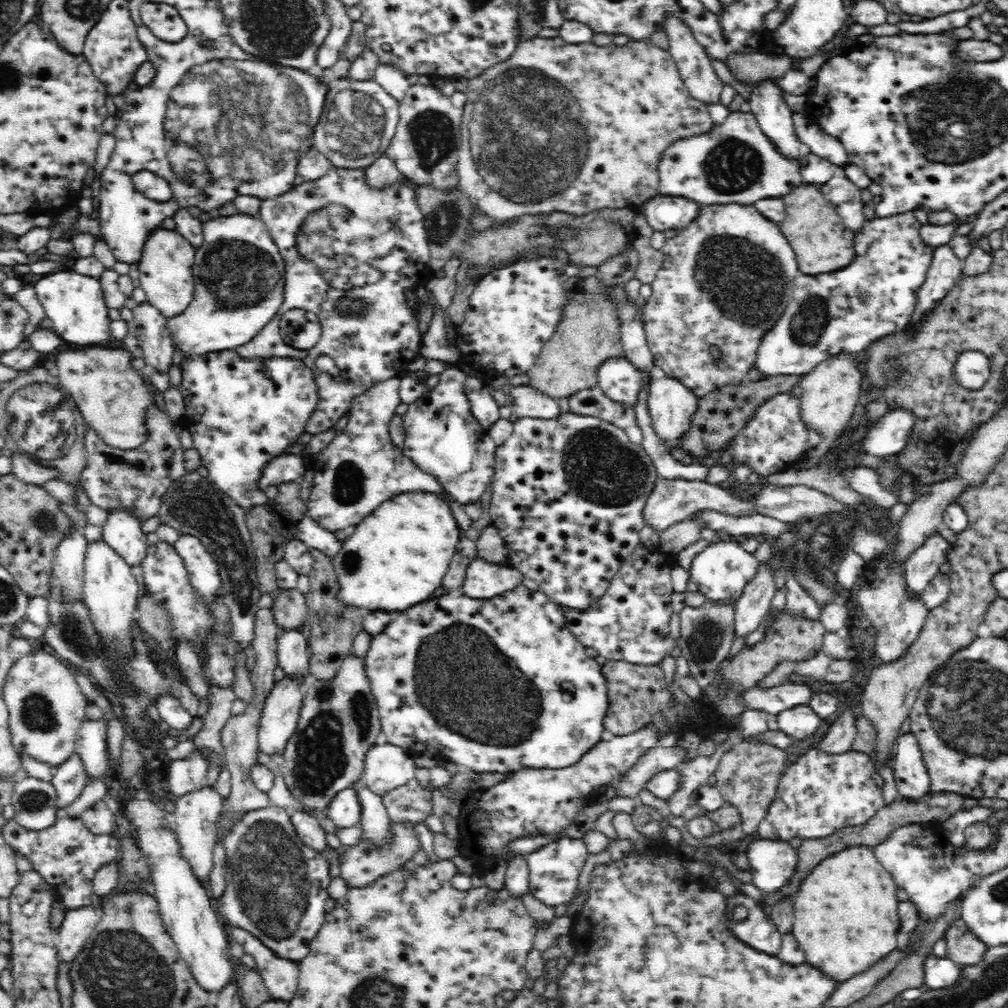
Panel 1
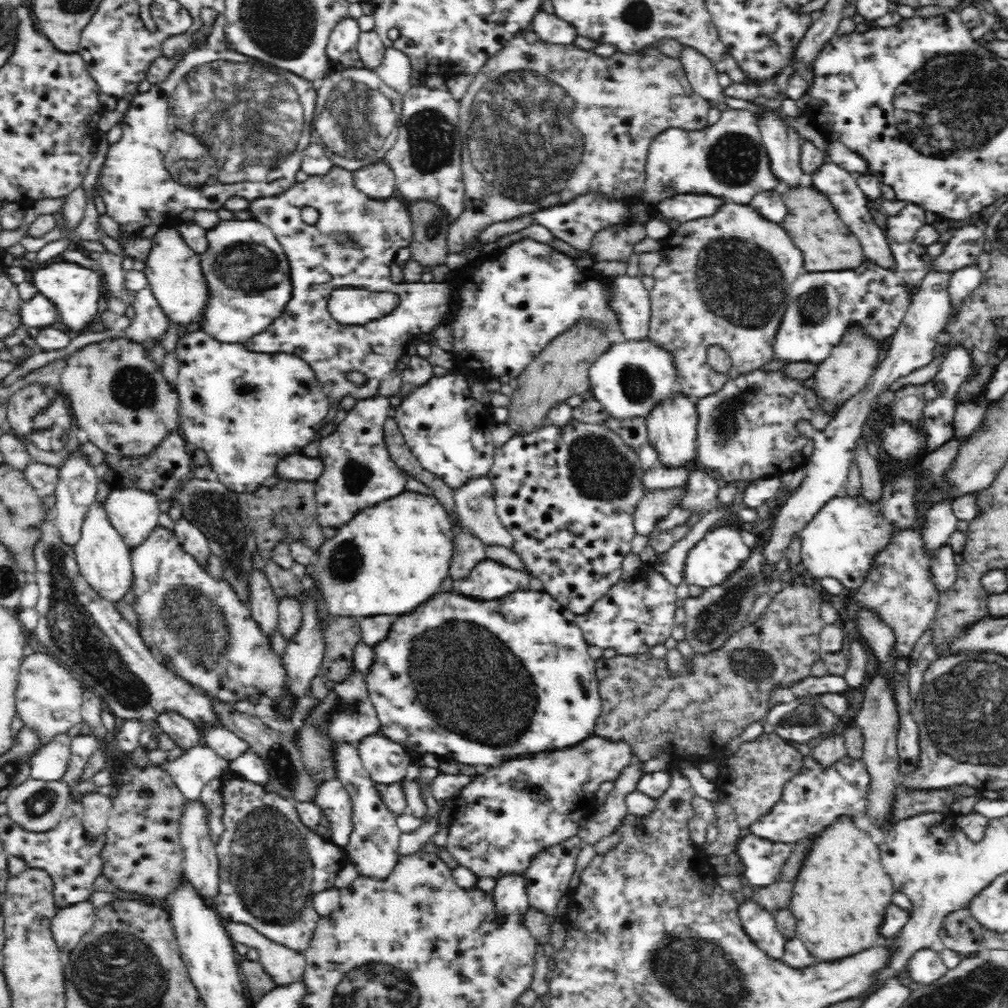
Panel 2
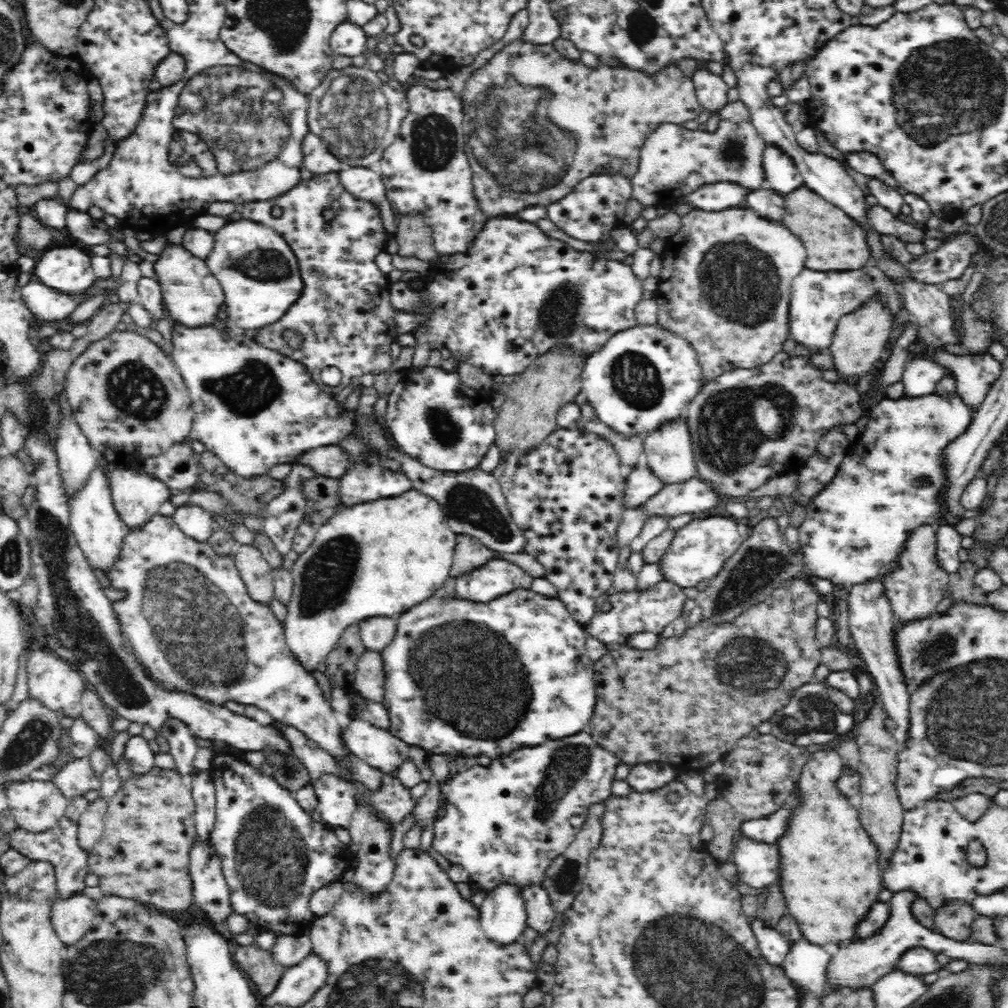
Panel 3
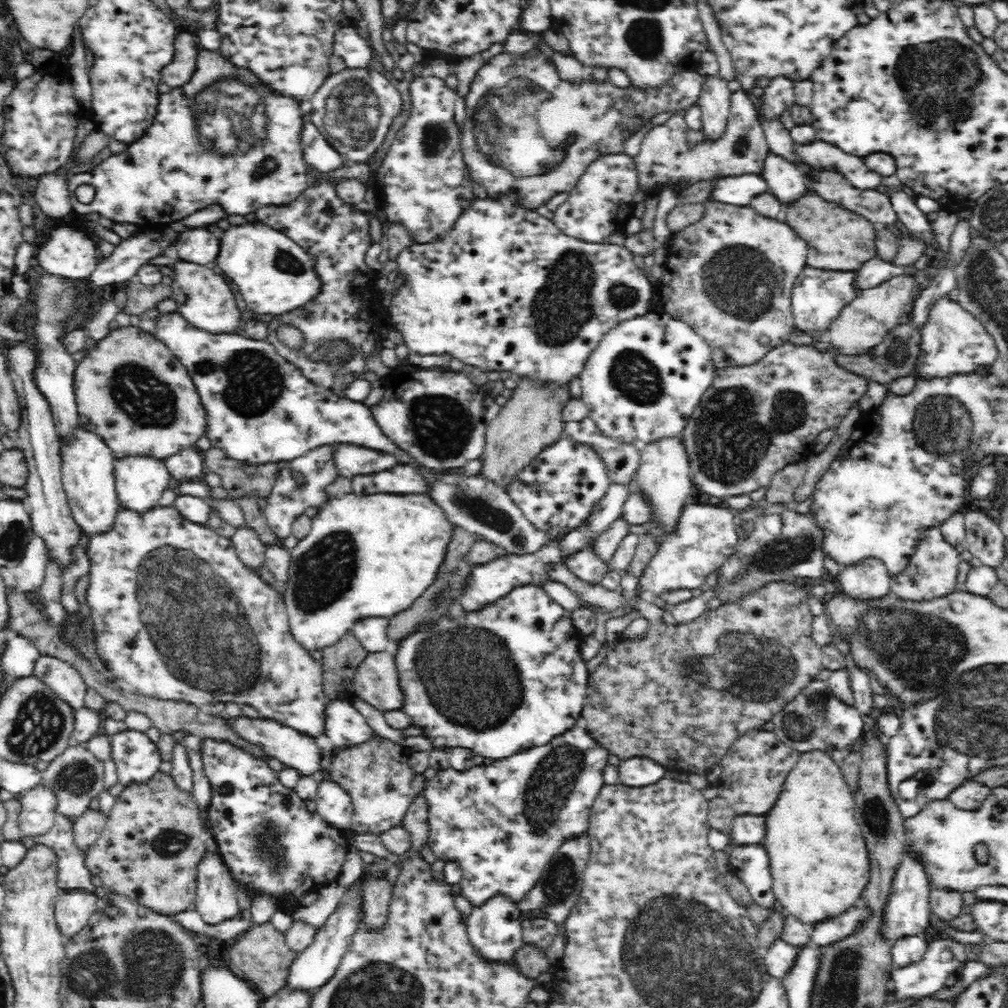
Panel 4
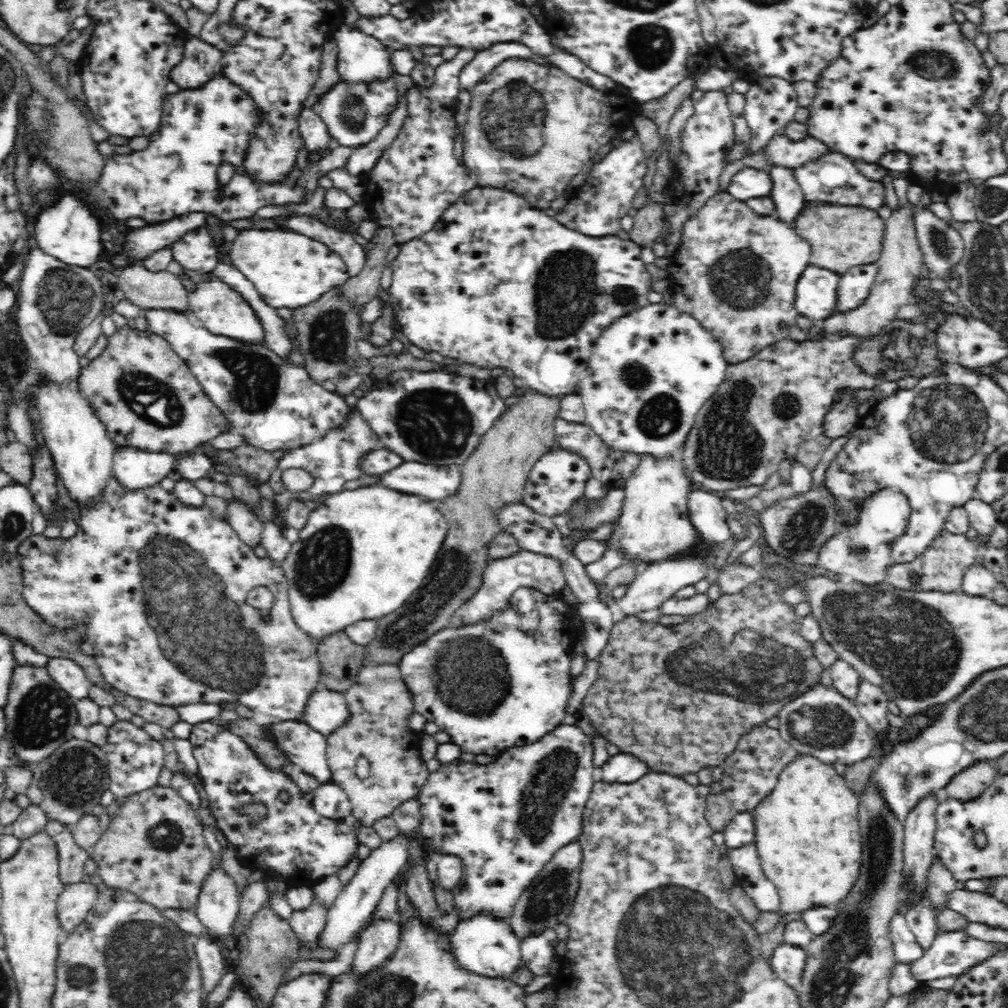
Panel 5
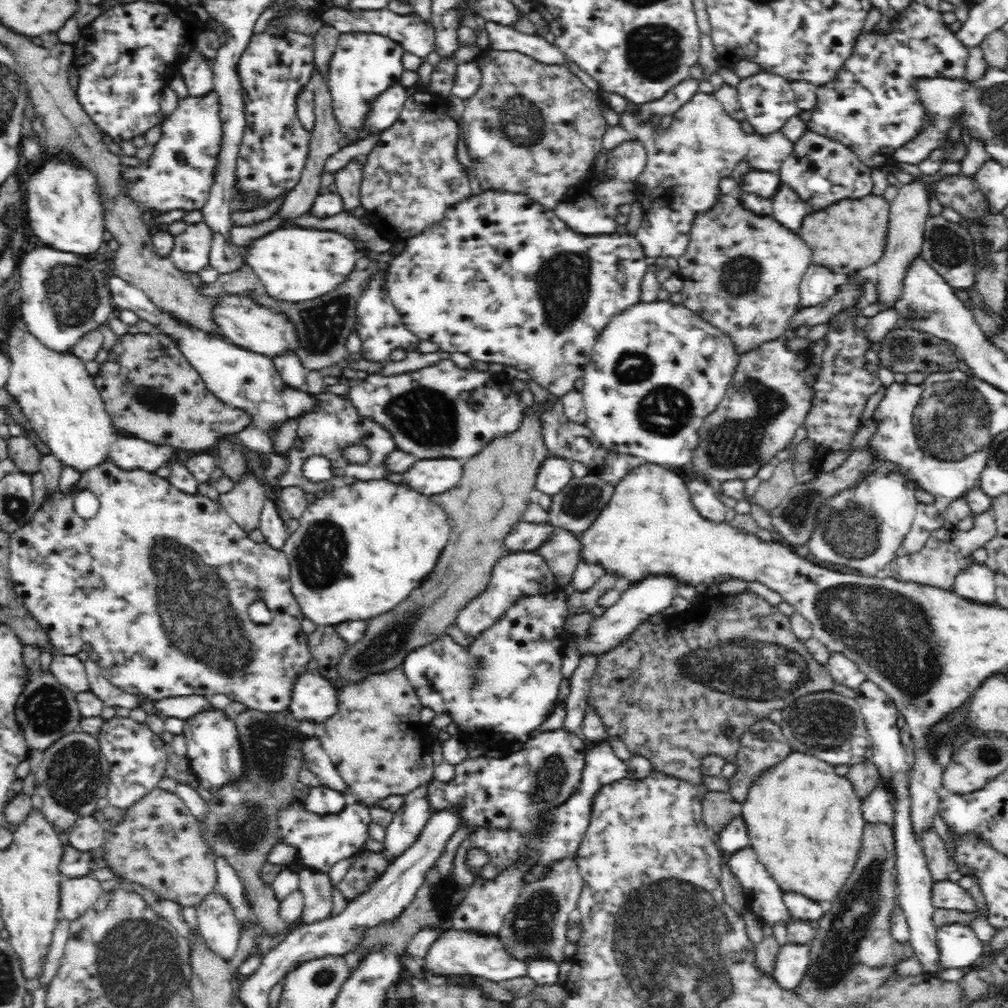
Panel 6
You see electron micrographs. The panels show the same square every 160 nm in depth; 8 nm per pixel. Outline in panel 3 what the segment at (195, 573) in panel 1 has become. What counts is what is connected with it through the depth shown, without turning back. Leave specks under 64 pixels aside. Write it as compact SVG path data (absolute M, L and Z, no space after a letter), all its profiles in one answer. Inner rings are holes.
M184 503L173 514L178 527L190 537L207 541L213 532L213 516L201 506Z

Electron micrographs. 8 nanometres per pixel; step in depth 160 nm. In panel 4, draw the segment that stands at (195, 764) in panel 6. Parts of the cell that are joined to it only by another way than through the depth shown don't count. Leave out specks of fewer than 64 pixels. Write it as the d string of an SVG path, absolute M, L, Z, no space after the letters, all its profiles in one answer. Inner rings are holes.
M203 738L199 754L212 789L206 814L218 843L219 855L240 888L252 891L254 896L277 898L281 907L291 911L290 906L285 904L286 901L302 898L306 893L337 880L350 847L344 830L332 827L316 812L310 812L305 800L298 796L296 790L286 788L280 782L279 772L272 770L265 760L254 757L242 747L235 746L226 739Z

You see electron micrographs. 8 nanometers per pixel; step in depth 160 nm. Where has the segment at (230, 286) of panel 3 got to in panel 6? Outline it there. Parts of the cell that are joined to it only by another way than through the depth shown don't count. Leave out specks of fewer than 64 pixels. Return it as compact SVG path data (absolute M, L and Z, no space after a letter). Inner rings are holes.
M282 227L254 239L248 246L246 260L262 280L264 291L269 296L283 302L307 302L310 298L330 294L346 282L360 257L356 252L358 244L354 242L357 241L337 230Z

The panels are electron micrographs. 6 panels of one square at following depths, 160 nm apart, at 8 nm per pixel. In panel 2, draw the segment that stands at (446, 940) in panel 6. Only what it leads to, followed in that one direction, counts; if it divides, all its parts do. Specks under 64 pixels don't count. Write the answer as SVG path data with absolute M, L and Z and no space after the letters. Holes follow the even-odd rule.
M523 876L500 878L491 894L495 913L501 920L509 922L510 916L523 916L531 908Z

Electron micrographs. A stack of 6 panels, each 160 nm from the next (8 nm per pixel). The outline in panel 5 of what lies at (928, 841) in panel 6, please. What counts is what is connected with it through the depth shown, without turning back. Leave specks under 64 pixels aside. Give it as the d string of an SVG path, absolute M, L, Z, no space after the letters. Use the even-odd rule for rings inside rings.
M934 854L926 875L926 888L937 909L945 907L947 895L952 890L956 890L956 882L952 871L946 867L940 857Z

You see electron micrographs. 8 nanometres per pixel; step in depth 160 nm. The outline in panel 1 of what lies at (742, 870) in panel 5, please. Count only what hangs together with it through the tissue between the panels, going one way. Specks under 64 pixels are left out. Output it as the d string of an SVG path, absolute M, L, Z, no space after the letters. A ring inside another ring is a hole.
M758 839L746 848L752 883L762 891L776 892L792 878L796 847L789 841Z

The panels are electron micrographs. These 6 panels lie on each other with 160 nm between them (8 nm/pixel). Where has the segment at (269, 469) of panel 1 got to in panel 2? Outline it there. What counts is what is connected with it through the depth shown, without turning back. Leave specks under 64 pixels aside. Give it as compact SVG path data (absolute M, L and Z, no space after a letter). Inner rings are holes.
M302 453L286 456L278 462L276 474L282 479L316 481L324 474L324 457L306 456Z

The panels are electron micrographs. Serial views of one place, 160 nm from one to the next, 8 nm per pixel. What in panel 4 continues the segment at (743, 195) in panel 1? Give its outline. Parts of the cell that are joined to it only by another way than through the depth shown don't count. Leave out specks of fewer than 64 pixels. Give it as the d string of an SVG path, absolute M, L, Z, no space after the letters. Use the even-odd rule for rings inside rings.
M744 90L733 92L730 118L724 136L717 141L703 141L690 146L686 139L688 126L680 112L676 112L664 124L649 130L640 142L640 152L634 156L638 181L640 181L639 188L649 193L654 188L662 188L668 179L672 179L677 185L680 179L690 179L692 184L701 180L714 180L714 178L746 173L762 174L764 159L770 150L765 130L758 118L755 99Z

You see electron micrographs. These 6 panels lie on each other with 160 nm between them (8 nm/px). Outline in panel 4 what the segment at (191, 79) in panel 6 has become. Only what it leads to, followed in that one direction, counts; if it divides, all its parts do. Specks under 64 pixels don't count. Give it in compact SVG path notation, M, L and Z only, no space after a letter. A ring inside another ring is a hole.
M182 29L177 32L174 60L168 66L164 66L161 73L163 82L172 89L188 84L194 77L198 54L203 49L199 40L197 33L192 33L192 31Z

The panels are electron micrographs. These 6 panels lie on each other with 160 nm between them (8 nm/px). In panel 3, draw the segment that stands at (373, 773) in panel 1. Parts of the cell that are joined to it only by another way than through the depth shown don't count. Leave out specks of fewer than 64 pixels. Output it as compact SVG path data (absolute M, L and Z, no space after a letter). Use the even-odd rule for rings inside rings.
M350 716L341 728L340 741L349 753L362 758L369 767L382 772L398 771L409 760L411 746L386 729L360 717Z

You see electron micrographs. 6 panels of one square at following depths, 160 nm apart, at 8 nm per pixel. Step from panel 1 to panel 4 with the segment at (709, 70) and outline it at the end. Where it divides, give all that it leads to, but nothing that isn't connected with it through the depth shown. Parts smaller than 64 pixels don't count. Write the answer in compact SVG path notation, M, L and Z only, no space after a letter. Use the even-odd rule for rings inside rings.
M708 76L705 88L697 100L702 114L704 141L720 140L725 134L730 118L731 94L728 81L720 76Z

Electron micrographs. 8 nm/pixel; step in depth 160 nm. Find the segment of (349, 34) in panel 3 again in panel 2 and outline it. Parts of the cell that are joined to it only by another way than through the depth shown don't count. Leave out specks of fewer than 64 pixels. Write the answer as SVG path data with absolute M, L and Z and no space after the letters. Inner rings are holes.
M348 16L338 22L336 28L330 33L326 48L326 54L330 60L339 61L346 52L357 50L360 34L362 34L362 30L356 19Z

